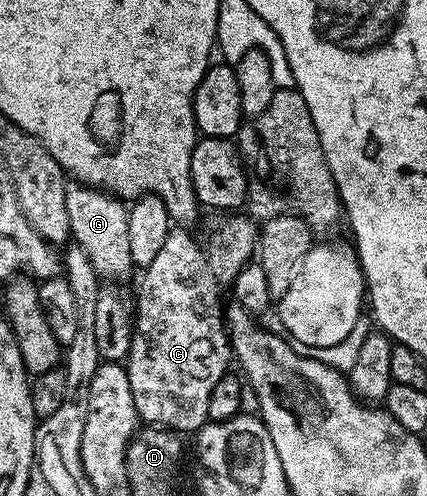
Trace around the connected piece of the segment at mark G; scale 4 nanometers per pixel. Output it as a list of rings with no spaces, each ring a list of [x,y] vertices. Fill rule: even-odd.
[[[71,181],[67,184],[65,193],[65,209],[69,213],[71,226],[71,239],[81,248],[89,261],[93,261],[93,269],[99,274],[100,280],[119,281],[127,279],[133,272],[133,264],[129,257],[129,217],[127,216],[128,204],[124,200],[97,187],[89,187],[85,183]]]

